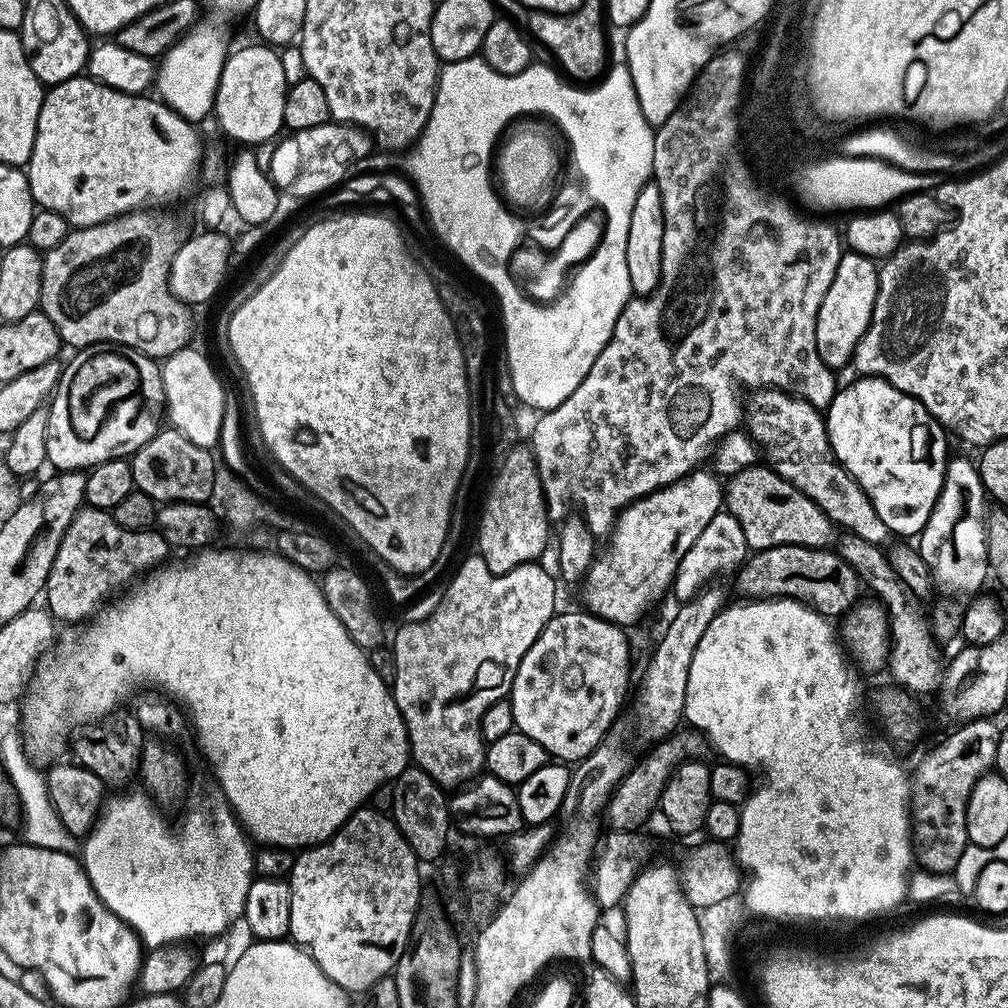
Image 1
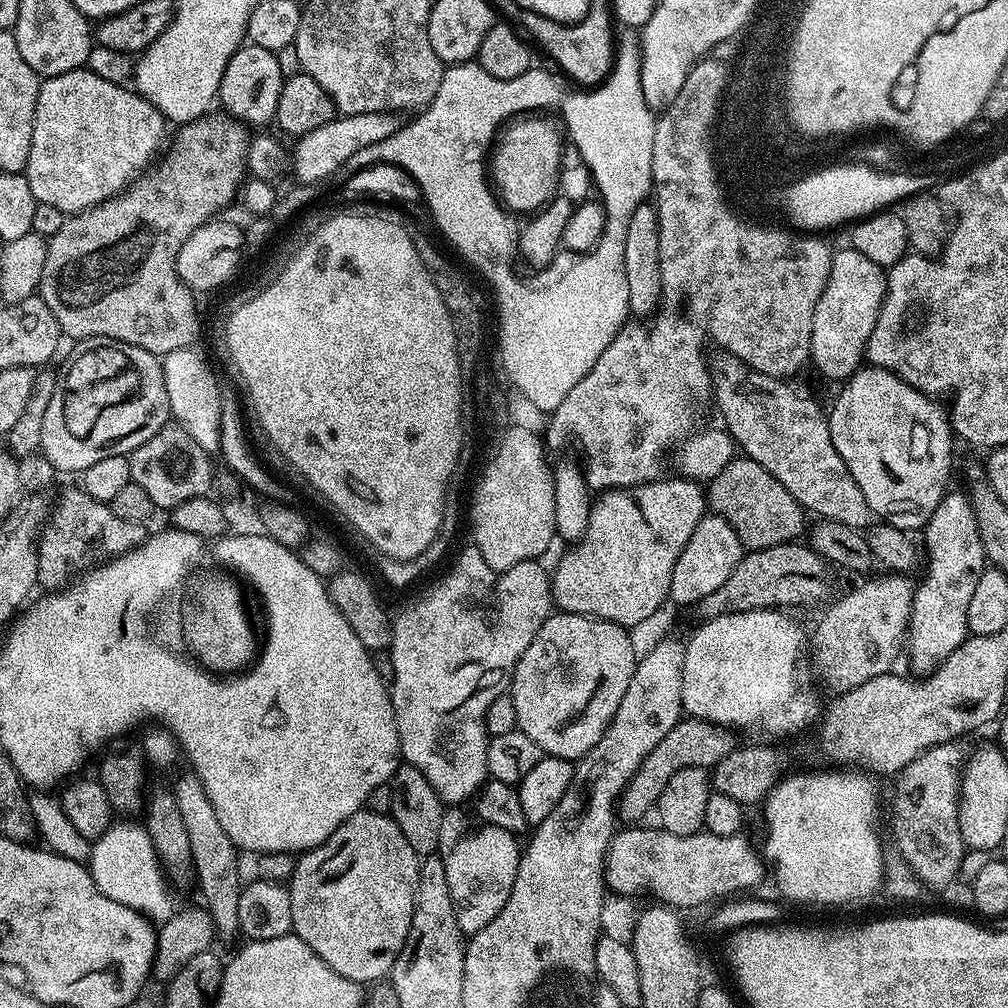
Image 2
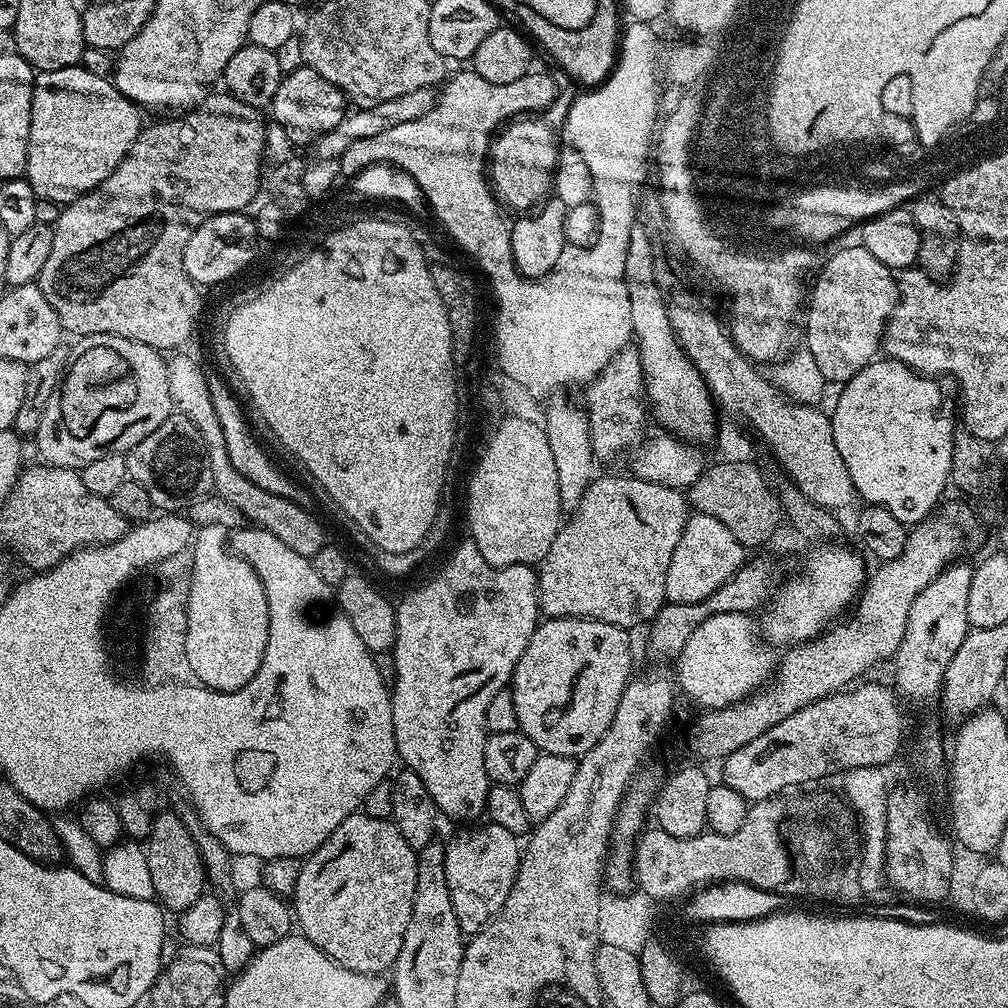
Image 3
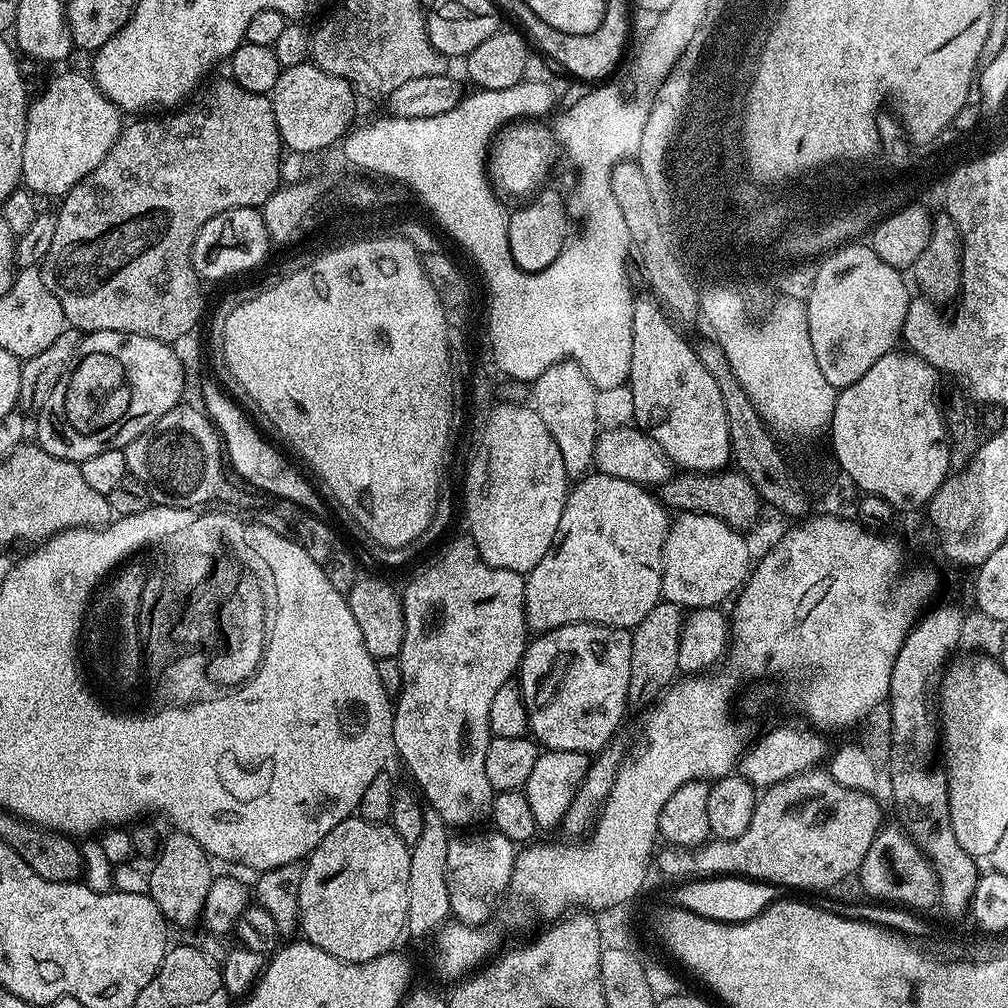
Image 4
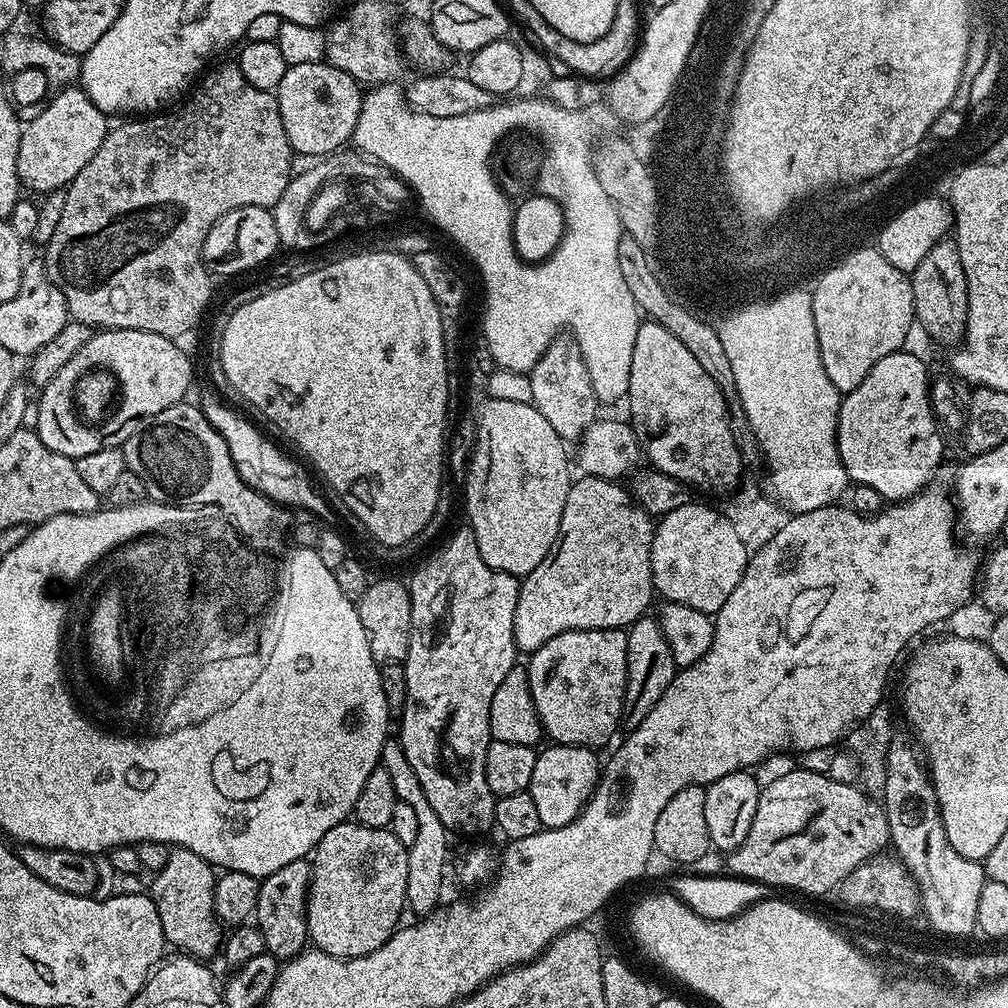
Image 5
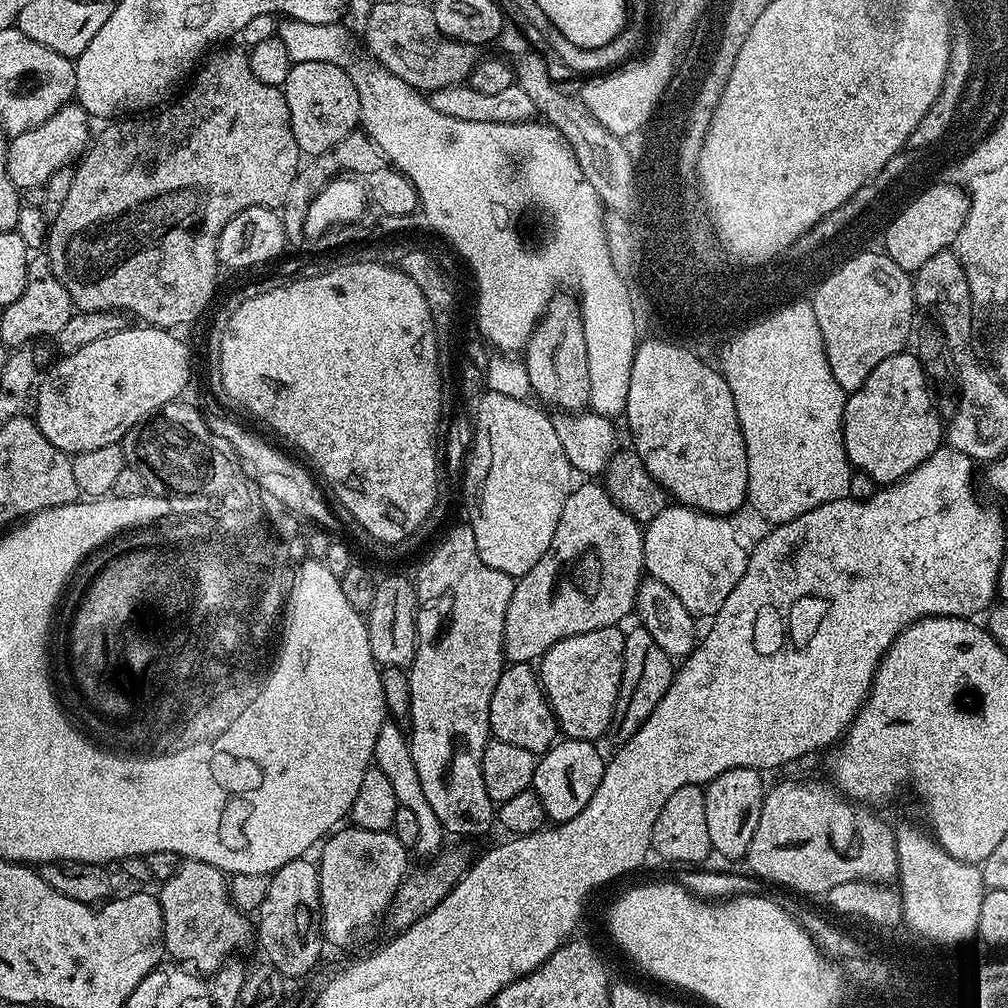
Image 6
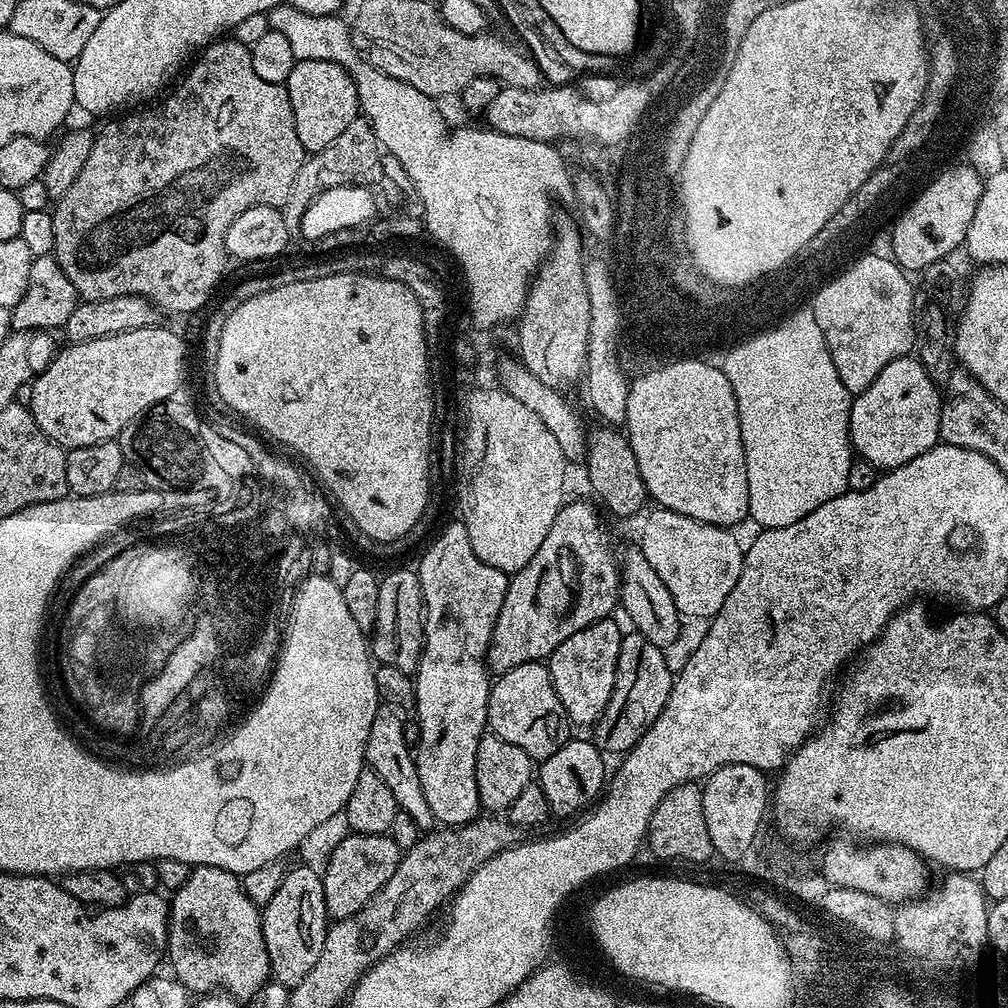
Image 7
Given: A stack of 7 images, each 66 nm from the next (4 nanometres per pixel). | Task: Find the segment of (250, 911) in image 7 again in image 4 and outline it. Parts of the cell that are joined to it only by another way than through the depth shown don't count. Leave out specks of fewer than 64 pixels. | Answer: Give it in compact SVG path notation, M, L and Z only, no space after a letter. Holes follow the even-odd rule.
M175 830L169 831L169 833L168 837L165 835L160 841L160 852L151 861L152 869L150 867L147 869L147 895L151 896L154 903L162 910L164 919L168 921L169 925L197 923L202 914L202 906L206 902L206 894L209 893L212 885L213 861L208 853L204 851L204 848L198 846L198 842L194 838L190 838L190 834Z

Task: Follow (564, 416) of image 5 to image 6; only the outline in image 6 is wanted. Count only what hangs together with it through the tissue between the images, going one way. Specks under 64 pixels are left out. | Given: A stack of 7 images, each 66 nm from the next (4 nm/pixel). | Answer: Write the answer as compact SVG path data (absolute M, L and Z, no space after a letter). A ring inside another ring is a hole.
M563 294L553 296L544 309L543 316L536 321L536 328L528 339L522 359L529 372L532 392L536 396L540 395L545 400L545 405L553 404L556 410L563 410L565 413L579 413L589 407L590 370L579 299L572 297L571 300Z

